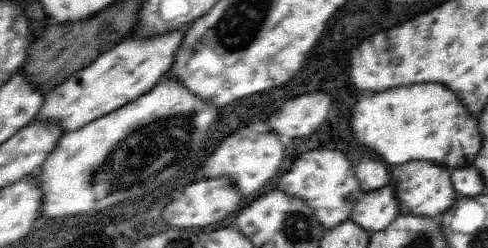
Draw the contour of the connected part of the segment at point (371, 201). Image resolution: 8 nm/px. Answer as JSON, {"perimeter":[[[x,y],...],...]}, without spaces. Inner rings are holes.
{"perimeter":[[[381,186],[364,193],[355,203],[350,218],[369,232],[385,230],[401,212],[393,186]]]}

